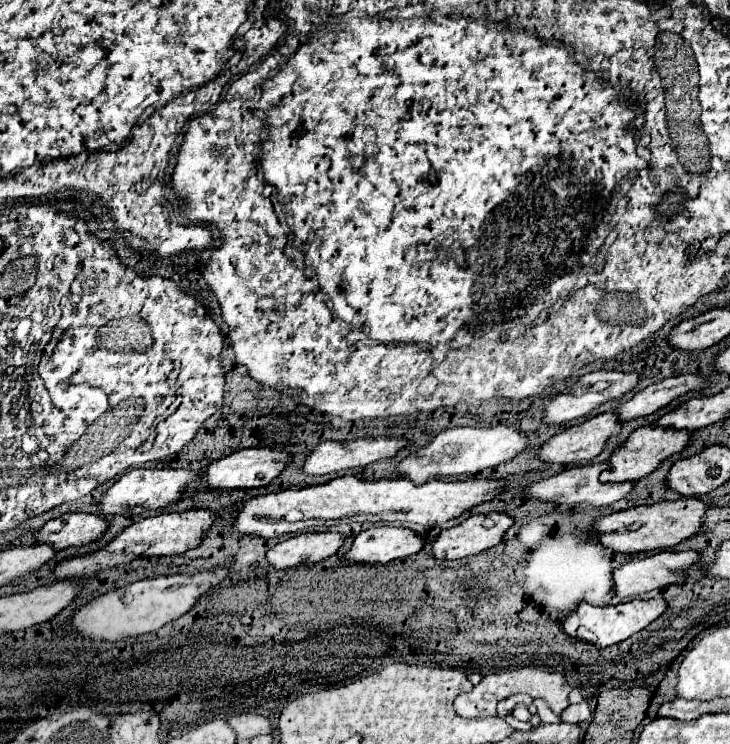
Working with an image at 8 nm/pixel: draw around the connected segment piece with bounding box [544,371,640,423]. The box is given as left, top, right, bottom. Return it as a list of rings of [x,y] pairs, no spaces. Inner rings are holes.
[[[596,371],[596,373],[588,373],[584,377],[578,379],[578,383],[572,387],[570,393],[562,393],[558,397],[554,397],[548,405],[544,423],[568,423],[580,417],[586,417],[588,413],[592,413],[596,407],[600,407],[606,401],[614,401],[624,397],[626,393],[630,393],[636,385],[638,385],[638,373],[620,373],[620,371]]]

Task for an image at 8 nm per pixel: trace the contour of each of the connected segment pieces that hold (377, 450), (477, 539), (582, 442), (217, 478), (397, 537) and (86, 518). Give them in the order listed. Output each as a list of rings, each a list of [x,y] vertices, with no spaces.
[[[404,437],[326,441],[308,455],[304,471],[310,475],[328,475],[354,467],[366,467],[374,461],[396,457],[396,453],[408,445],[410,443]]]
[[[506,513],[472,515],[462,525],[446,529],[432,543],[436,559],[462,559],[496,547],[514,519]]]
[[[602,413],[596,415],[582,425],[574,425],[550,441],[538,451],[538,457],[548,463],[580,463],[590,461],[602,453],[606,441],[622,431],[622,421],[616,413]]]
[[[254,447],[254,449],[236,451],[230,457],[224,457],[218,461],[212,461],[202,475],[212,489],[254,489],[254,487],[270,485],[276,477],[282,475],[282,471],[290,461],[292,461],[292,455],[288,451]]]
[[[374,527],[354,539],[346,559],[356,563],[390,563],[422,551],[424,545],[426,539],[406,527]]]
[[[66,513],[48,521],[36,533],[36,541],[54,545],[54,549],[82,547],[82,545],[98,541],[106,533],[108,527],[110,525],[98,515]]]

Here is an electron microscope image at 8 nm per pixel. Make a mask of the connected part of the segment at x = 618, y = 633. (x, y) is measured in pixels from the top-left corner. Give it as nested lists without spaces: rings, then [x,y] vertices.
[[[632,599],[632,601],[620,603],[620,605],[614,605],[614,607],[592,607],[592,605],[588,605],[588,603],[580,603],[580,605],[578,605],[578,609],[576,609],[570,617],[566,617],[566,619],[562,621],[562,627],[564,627],[564,631],[566,631],[568,635],[578,637],[578,639],[582,639],[582,637],[578,635],[578,629],[586,629],[586,631],[594,633],[594,635],[596,635],[596,643],[594,643],[594,645],[596,645],[598,649],[604,649],[604,647],[616,645],[616,643],[620,643],[620,641],[624,641],[624,639],[628,639],[630,635],[634,635],[634,633],[638,633],[638,631],[646,629],[646,627],[648,627],[652,621],[656,621],[656,619],[658,619],[666,609],[668,609],[668,603],[666,603],[664,599],[648,599],[648,601]]]

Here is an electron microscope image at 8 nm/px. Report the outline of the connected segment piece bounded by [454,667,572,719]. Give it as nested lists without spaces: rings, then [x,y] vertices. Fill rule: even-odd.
[[[520,667],[520,669],[512,669],[506,673],[496,673],[496,675],[486,675],[470,693],[458,695],[454,701],[454,709],[460,717],[466,719],[476,719],[476,717],[494,717],[496,715],[496,705],[498,701],[516,695],[516,693],[528,693],[530,697],[540,697],[544,701],[548,701],[548,707],[560,715],[570,703],[568,703],[568,693],[572,691],[572,687],[566,683],[566,679],[558,673],[546,673],[538,667]]]

